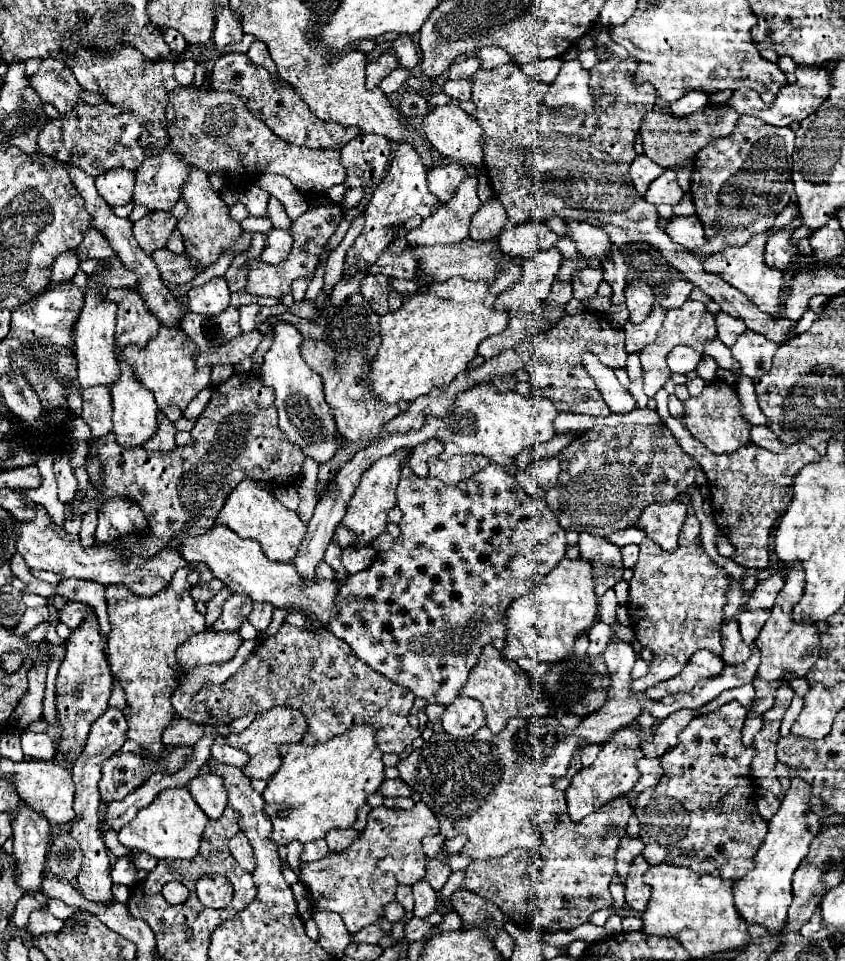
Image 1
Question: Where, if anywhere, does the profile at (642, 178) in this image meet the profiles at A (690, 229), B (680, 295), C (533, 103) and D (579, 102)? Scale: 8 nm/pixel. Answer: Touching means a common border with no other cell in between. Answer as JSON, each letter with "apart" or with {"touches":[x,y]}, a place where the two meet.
{"A":"apart","B":"apart","C":{"touches":[631,180]},"D":"apart"}

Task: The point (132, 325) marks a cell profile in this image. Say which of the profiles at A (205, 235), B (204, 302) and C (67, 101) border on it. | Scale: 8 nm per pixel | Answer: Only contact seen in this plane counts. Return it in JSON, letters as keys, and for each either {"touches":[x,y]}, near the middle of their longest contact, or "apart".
{"A":"apart","B":"apart","C":"apart"}

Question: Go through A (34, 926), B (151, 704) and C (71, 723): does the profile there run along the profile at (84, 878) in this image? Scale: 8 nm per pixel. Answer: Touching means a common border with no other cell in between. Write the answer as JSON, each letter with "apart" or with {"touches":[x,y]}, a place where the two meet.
{"A":"apart","B":{"touches":[127,726]},"C":{"touches":[88,735]}}

